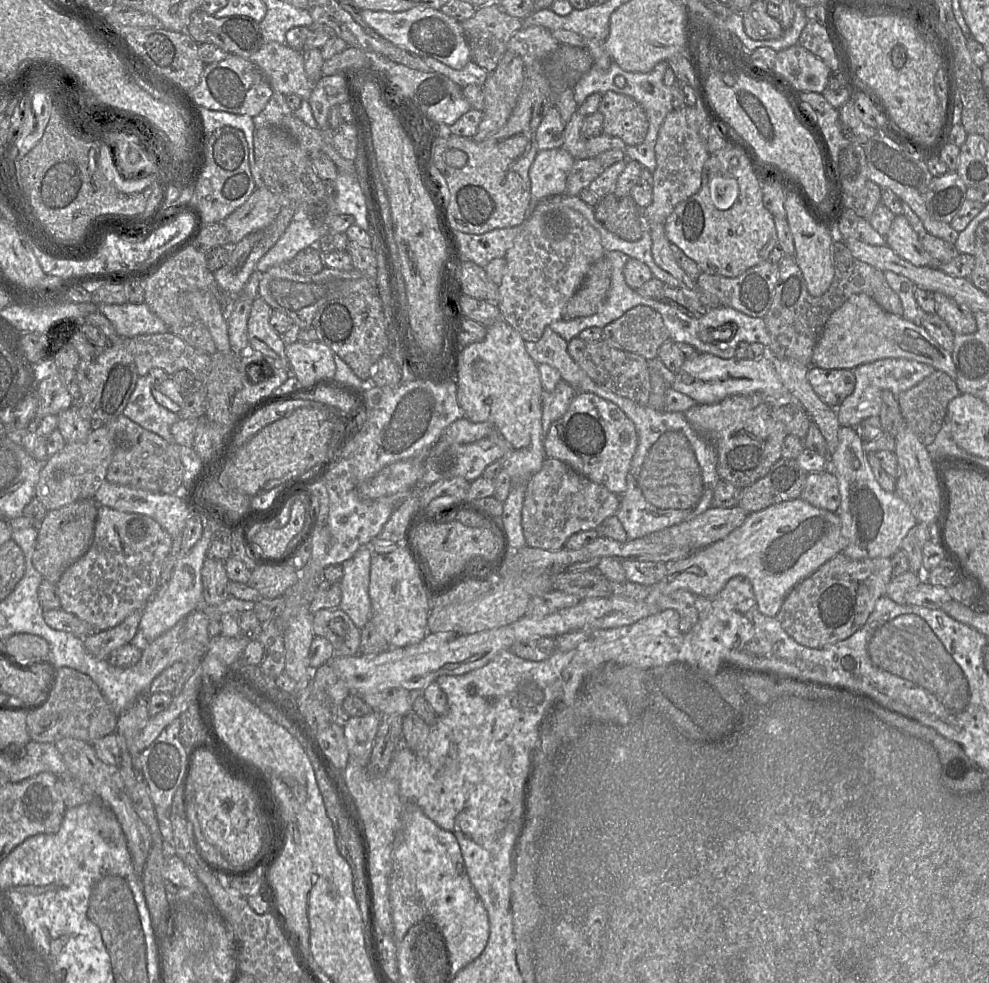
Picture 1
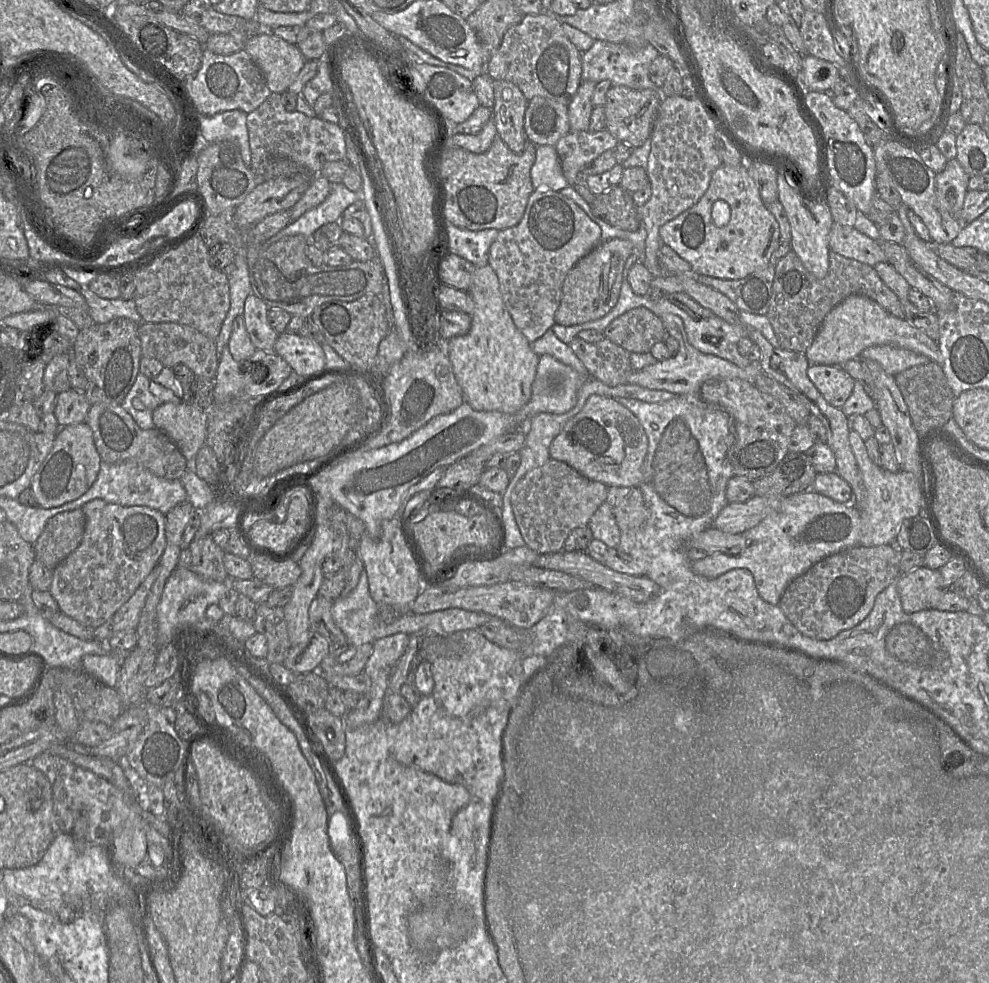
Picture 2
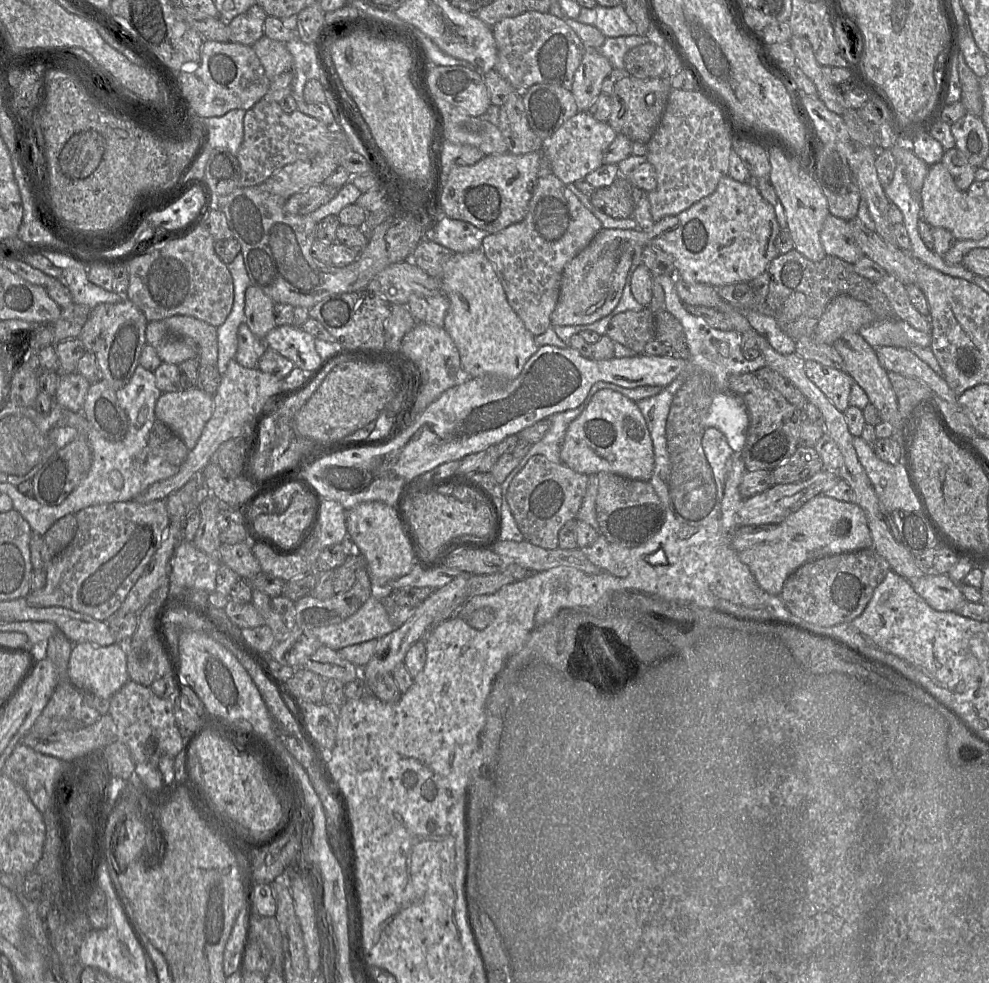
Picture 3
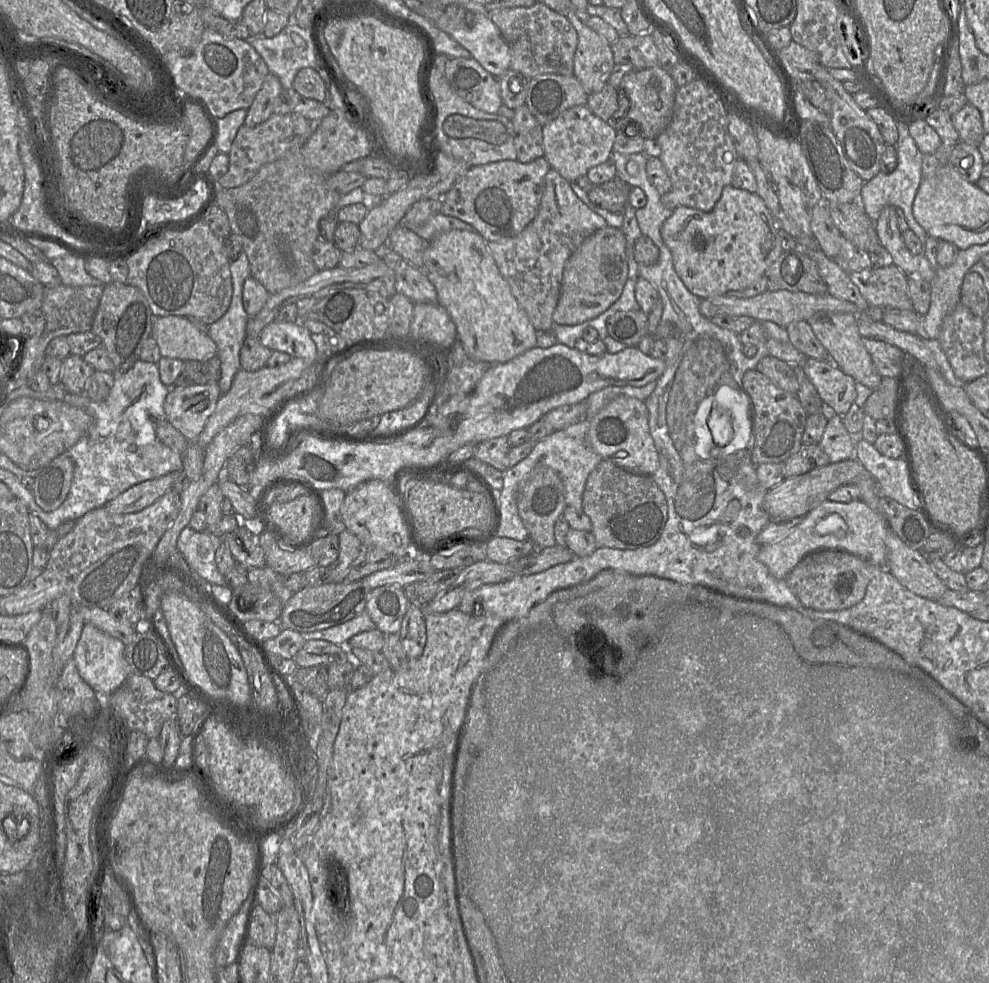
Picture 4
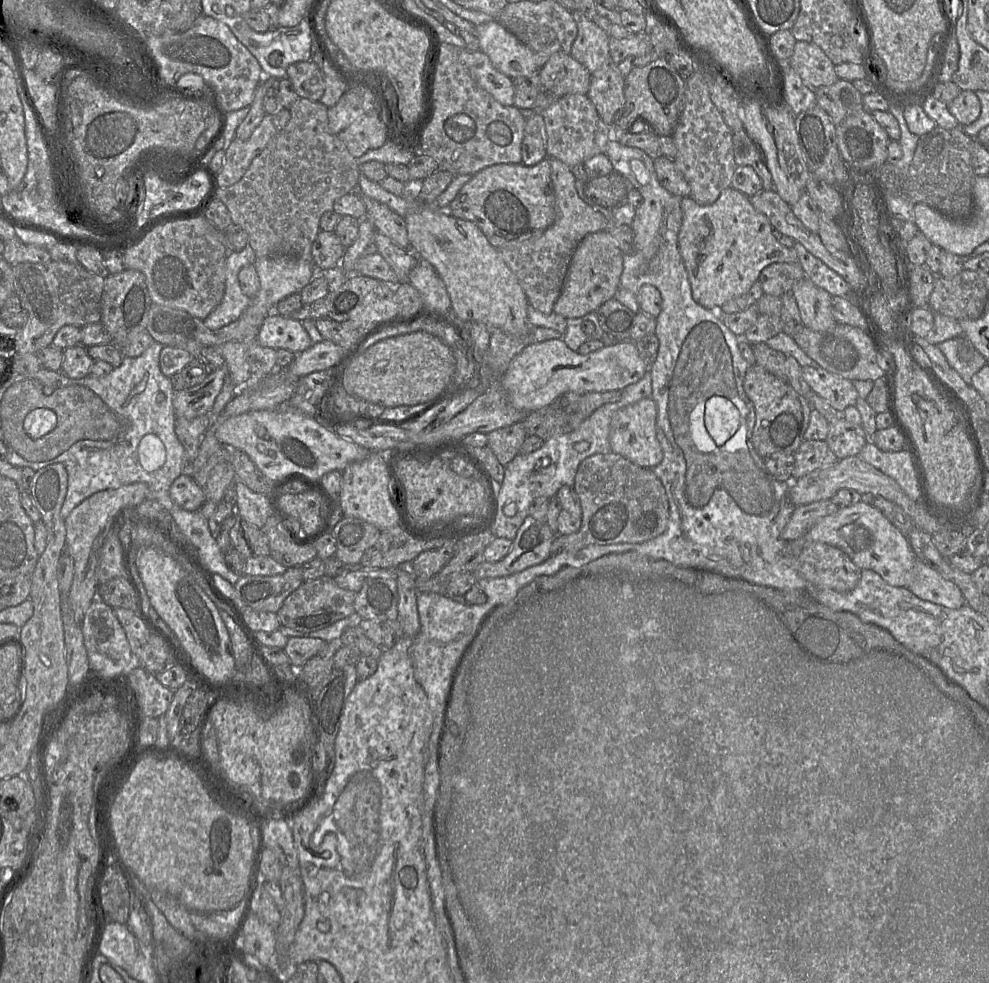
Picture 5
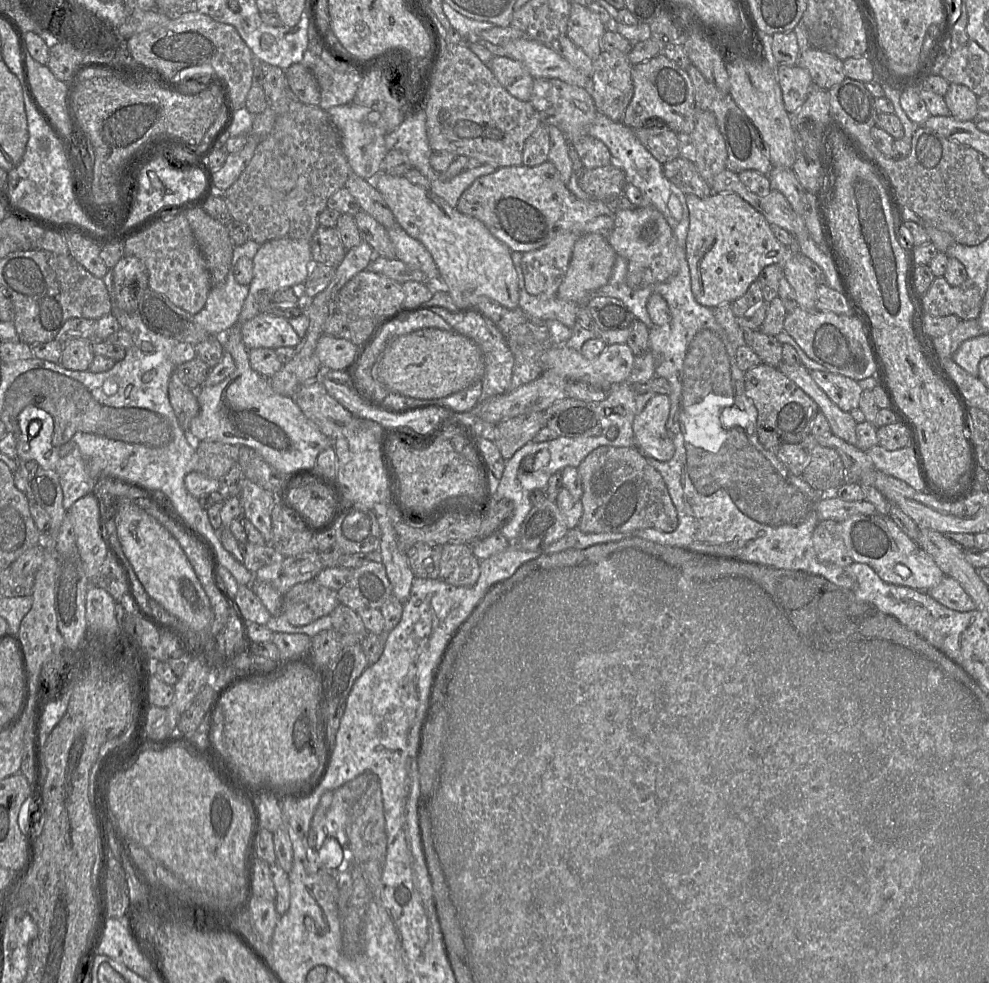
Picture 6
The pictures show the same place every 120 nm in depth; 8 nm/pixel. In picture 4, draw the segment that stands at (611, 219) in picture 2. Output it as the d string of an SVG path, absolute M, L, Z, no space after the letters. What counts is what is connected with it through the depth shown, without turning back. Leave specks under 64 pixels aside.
M614 178L594 184L588 191L590 201L611 213L621 214L629 206L631 187L621 178Z

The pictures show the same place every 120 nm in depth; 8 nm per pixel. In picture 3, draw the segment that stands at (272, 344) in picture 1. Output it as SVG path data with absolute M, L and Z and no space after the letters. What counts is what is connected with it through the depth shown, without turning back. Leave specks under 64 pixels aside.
M250 285L245 291L245 324L257 338L263 340L276 327L273 300L259 287Z

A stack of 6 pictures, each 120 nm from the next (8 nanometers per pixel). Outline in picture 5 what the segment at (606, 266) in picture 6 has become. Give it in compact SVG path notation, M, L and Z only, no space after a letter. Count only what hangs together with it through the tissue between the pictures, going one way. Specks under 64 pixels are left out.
M600 230L586 235L575 248L568 271L557 298L553 312L566 319L580 318L596 310L607 300L614 298L619 289L623 271L624 253L615 239L607 232Z

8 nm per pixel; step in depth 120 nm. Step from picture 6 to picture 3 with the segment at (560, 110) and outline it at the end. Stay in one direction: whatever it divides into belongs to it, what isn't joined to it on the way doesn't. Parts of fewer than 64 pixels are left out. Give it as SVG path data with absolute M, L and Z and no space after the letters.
M578 111L567 119L551 136L542 140L541 154L552 173L564 184L585 179L591 171L603 165L603 154L617 133L608 124L596 120L587 111Z

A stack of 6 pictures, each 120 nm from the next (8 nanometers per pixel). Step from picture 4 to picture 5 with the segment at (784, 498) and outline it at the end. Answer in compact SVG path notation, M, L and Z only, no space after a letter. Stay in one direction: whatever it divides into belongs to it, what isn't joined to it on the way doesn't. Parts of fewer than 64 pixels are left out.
M850 456L810 472L799 479L793 479L789 484L789 499L796 507L804 506L817 501L831 499L841 489L853 489L862 494L874 494L900 506L914 521L916 527L934 535L942 530L949 529L945 524L930 516L918 501L910 499L899 484L879 469L875 468L862 457Z

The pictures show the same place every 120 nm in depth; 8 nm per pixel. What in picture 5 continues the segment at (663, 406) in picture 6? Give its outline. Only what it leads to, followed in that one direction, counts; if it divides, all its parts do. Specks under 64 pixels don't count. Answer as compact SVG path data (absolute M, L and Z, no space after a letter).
M652 397L641 399L615 412L610 424L611 451L644 468L652 469L660 464L664 454L656 434L657 415L657 405Z

